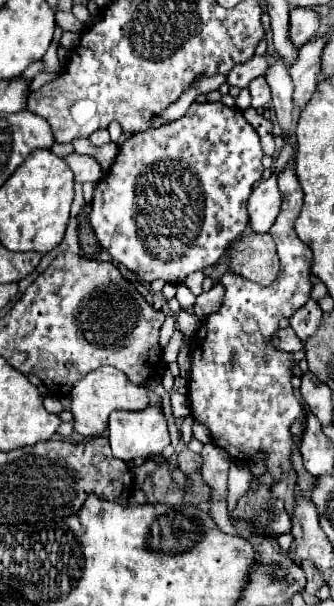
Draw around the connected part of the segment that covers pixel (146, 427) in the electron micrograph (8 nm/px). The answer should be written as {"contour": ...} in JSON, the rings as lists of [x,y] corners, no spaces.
{"contour":[[[150,405],[142,411],[114,411],[110,415],[108,437],[110,437],[110,445],[112,445],[112,455],[122,461],[130,461],[140,455],[162,453],[170,445],[166,417],[162,413],[162,407],[156,407],[156,405]]]}

